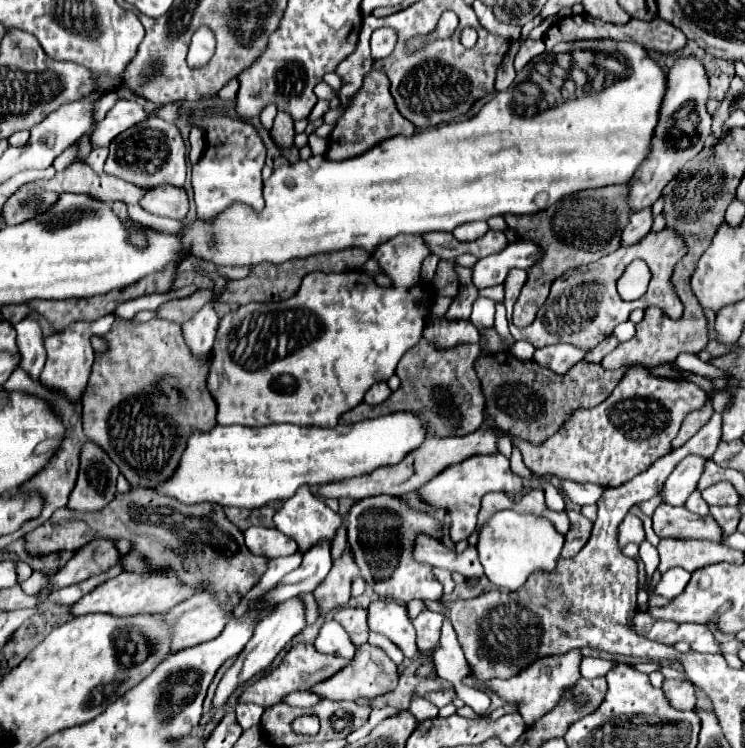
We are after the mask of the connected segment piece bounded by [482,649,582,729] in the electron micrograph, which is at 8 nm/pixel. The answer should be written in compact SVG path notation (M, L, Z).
M572 649L564 655L550 655L550 657L540 657L536 661L532 661L528 667L524 667L518 675L502 681L502 679L490 679L490 681L482 681L482 685L486 689L490 689L492 693L496 693L500 699L518 705L518 713L522 715L526 729L534 727L534 723L546 715L548 711L552 711L564 697L572 695L572 687L576 685L576 681L580 679L580 649Z

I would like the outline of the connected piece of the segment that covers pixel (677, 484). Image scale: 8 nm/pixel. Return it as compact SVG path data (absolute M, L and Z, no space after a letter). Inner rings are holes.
M686 457L678 467L668 475L666 483L660 489L660 497L664 503L680 507L686 503L688 495L696 489L698 475L702 473L704 459L702 457Z

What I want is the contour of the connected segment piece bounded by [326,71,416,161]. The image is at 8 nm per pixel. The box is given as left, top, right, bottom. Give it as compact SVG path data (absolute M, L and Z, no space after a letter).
M370 71L364 77L360 91L352 97L350 105L344 109L344 113L336 121L336 127L330 133L326 159L342 161L342 159L358 157L358 155L366 153L370 147L374 147L374 143L380 143L382 139L390 139L394 135L412 135L414 131L416 129L412 127L412 123L406 121L394 105L394 99L390 95L390 81L388 81L386 73L384 71Z

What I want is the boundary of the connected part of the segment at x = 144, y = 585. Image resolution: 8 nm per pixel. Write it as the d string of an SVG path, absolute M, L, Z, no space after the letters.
M120 573L114 579L108 579L106 583L92 589L88 595L84 595L80 601L76 601L70 607L72 617L86 615L86 613L110 613L116 617L128 617L128 615L164 615L170 611L170 607L178 605L180 601L192 597L194 591L188 587L182 587L174 573L146 573L146 575L134 575L134 573Z

